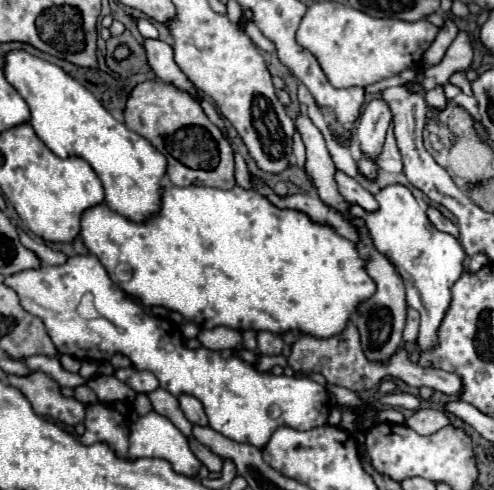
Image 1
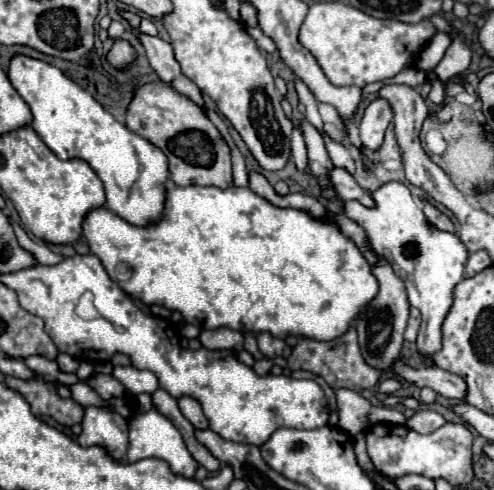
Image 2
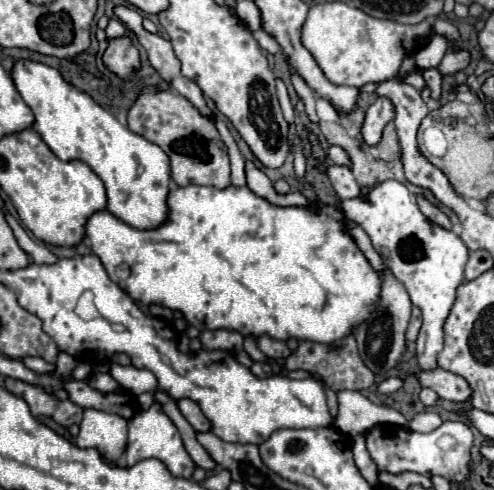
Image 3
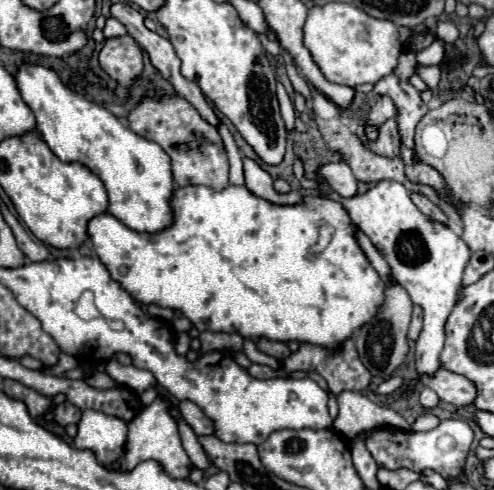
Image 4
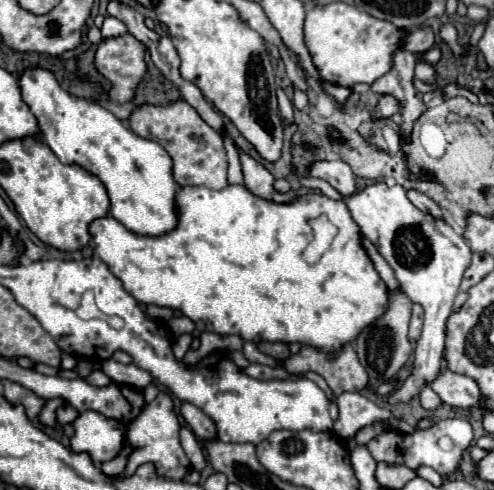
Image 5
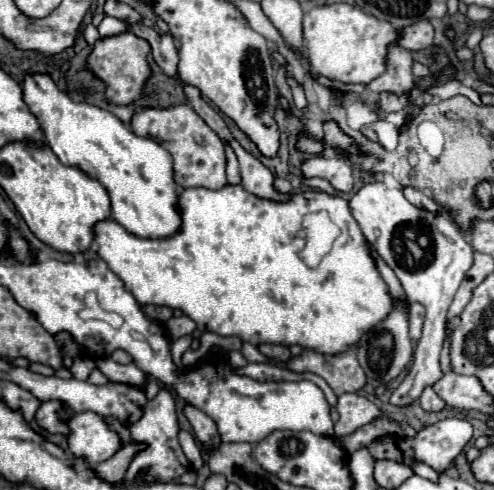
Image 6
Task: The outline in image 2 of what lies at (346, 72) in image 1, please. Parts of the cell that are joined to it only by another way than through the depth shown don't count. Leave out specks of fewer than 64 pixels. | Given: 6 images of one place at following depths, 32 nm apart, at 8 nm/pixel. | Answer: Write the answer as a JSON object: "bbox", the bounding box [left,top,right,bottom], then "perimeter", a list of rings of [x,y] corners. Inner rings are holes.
{"bbox":[300,2,436,86],"perimeter":[[[342,2],[312,4],[300,28],[300,44],[320,64],[322,72],[334,86],[366,86],[394,78],[408,62],[414,62],[420,50],[436,34],[430,20],[418,24],[404,24],[398,20],[378,20],[358,8]]]}

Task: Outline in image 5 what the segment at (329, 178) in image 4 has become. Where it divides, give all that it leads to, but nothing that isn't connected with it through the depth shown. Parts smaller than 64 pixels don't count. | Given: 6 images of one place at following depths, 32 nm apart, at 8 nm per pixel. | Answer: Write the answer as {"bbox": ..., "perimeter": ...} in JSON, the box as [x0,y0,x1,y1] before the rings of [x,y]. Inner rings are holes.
{"bbox":[308,160,354,196],"perimeter":[[[314,160],[308,168],[308,176],[322,178],[330,182],[342,196],[350,196],[354,192],[354,174],[352,168],[344,160]]]}

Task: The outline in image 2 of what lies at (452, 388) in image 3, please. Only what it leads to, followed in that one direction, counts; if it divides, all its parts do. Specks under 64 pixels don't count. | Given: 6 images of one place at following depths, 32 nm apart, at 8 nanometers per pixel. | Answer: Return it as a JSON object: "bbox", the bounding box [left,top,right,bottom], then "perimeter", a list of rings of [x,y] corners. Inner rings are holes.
{"bbox":[392,360,468,400],"perimeter":[[[398,360],[394,366],[392,366],[392,370],[400,376],[400,378],[404,378],[404,380],[408,380],[408,382],[412,382],[412,384],[416,384],[416,386],[428,386],[428,388],[432,388],[434,392],[438,392],[440,396],[444,396],[444,398],[450,398],[450,400],[464,400],[466,398],[466,394],[468,394],[468,390],[466,390],[466,382],[460,378],[460,376],[456,376],[456,374],[452,374],[452,372],[446,372],[446,370],[442,370],[442,368],[418,368],[418,370],[414,370],[414,368],[410,368],[410,366],[406,366],[402,360]]]}

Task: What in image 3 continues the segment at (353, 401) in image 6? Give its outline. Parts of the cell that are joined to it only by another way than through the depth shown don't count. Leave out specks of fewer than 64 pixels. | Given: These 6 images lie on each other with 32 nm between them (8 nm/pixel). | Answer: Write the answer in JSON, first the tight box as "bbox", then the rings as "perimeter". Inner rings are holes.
{"bbox":[334,390,408,438],"perimeter":[[[342,390],[338,394],[338,416],[334,420],[336,430],[344,432],[348,438],[354,438],[356,434],[366,434],[380,424],[408,428],[406,418],[390,406],[372,404],[356,390]]]}

